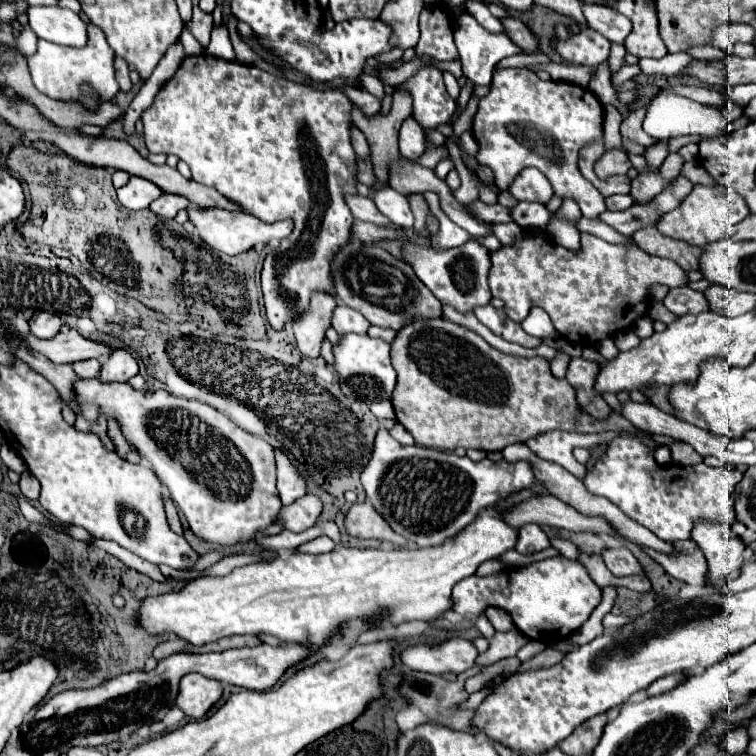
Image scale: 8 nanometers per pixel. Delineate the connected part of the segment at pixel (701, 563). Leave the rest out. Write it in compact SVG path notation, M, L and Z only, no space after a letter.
M692 538L674 544L674 548L678 548L678 556L666 556L666 554L654 552L650 548L644 548L644 550L658 564L662 564L664 570L668 574L672 574L674 578L688 582L688 584L696 584L696 586L706 586L708 565L702 548L698 548L698 544L694 544Z

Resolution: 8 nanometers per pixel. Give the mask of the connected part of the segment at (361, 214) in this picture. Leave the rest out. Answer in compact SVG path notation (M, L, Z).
M346 194L344 200L350 206L350 212L352 212L354 220L372 222L372 224L380 224L380 226L394 226L390 220L386 220L378 212L378 208L374 206L374 202L370 198L364 198L364 196L358 196L358 194Z

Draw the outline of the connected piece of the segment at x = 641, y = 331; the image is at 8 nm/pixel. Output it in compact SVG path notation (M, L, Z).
M642 316L636 324L634 324L634 332L640 336L640 338L648 338L654 334L654 320L650 316Z

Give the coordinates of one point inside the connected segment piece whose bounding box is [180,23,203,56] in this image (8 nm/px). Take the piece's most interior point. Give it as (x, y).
(191, 47)

